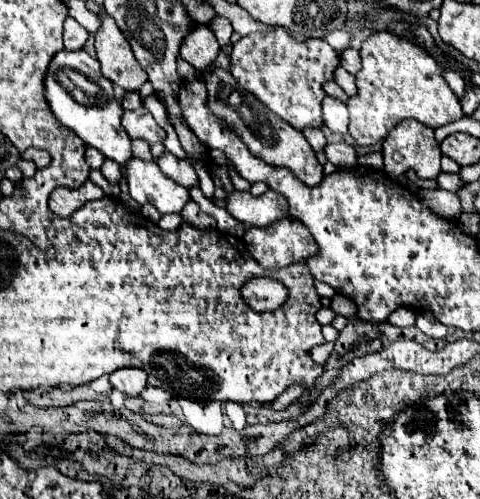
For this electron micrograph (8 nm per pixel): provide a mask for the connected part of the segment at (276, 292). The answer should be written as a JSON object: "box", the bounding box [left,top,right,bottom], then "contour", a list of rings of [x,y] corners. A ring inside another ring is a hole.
{"box":[241,278,288,312],"contour":[[[253,278],[245,282],[241,296],[255,312],[273,312],[286,301],[288,291],[279,280]]]}

